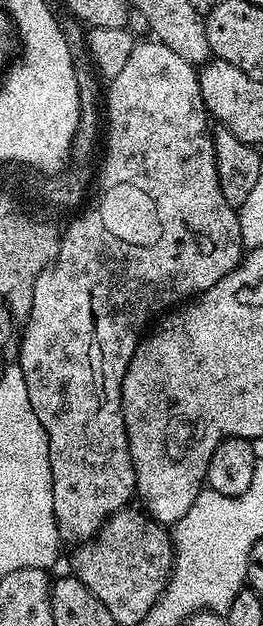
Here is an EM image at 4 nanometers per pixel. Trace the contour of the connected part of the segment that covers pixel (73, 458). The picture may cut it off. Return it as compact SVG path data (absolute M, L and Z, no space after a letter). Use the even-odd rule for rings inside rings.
M156 40L148 41L149 42L138 41L136 45L134 45L131 56L127 59L126 66L119 72L119 76L115 76L108 83L109 95L106 96L105 102L103 98L103 118L106 123L109 121L109 127L106 128L105 126L103 130L103 138L105 134L105 159L101 162L101 171L96 171L95 189L92 191L91 197L88 201L80 207L79 212L73 214L75 216L70 220L69 227L64 227L64 229L61 230L59 252L53 258L53 263L51 263L46 270L42 271L41 275L35 280L33 295L31 296L29 317L24 319L23 322L23 326L25 326L25 335L21 338L21 359L19 359L19 365L21 371L23 372L23 380L27 380L27 396L31 400L31 408L37 413L39 424L43 424L45 435L49 441L49 463L51 464L51 476L53 477L53 507L55 508L57 533L62 539L77 538L73 540L84 540L86 538L92 538L93 535L96 534L97 529L99 529L99 527L102 526L102 524L104 524L111 515L115 512L126 509L126 507L132 503L129 501L134 501L137 492L137 481L135 480L135 468L133 467L131 452L129 451L129 441L127 440L127 432L125 431L123 412L121 411L121 389L123 388L123 376L127 372L127 364L131 364L131 356L135 352L138 342L141 341L143 335L146 333L147 327L162 312L168 311L170 308L176 307L178 304L192 299L194 296L204 292L207 288L214 286L214 284L219 280L223 280L223 276L227 276L227 272L234 270L234 268L241 263L243 257L243 247L241 244L241 220L238 211L231 204L227 204L227 200L223 196L223 188L220 184L219 172L217 171L217 153L213 147L213 134L210 133L209 130L211 115L206 109L205 101L201 95L201 79L198 71L190 62L183 60L183 56L178 56L176 52L171 52L171 48L167 48L167 44L163 44L162 42Z

